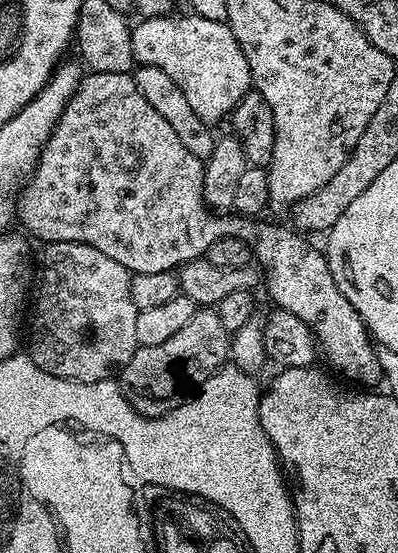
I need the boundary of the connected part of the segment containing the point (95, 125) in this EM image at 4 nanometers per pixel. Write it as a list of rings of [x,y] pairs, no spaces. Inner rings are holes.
[[[88,72],[81,75],[78,90],[72,95],[70,102],[62,110],[62,114],[58,118],[58,122],[54,126],[47,144],[40,151],[40,161],[37,162],[36,169],[32,171],[28,183],[24,185],[17,199],[16,215],[19,223],[24,223],[25,230],[23,229],[23,231],[29,237],[37,236],[40,242],[50,244],[54,242],[82,242],[86,246],[94,246],[98,250],[102,250],[102,254],[114,258],[114,262],[122,262],[122,266],[126,266],[126,270],[133,274],[158,274],[159,272],[171,272],[179,269],[181,264],[201,259],[207,253],[210,245],[218,242],[218,238],[233,236],[239,240],[246,240],[251,247],[255,263],[266,273],[267,283],[268,280],[272,283],[272,300],[276,303],[273,305],[279,311],[294,314],[294,318],[302,318],[302,322],[306,322],[306,326],[316,338],[319,351],[322,353],[322,360],[329,364],[327,367],[337,377],[345,376],[345,378],[340,378],[356,386],[376,386],[379,385],[376,383],[381,383],[380,353],[377,345],[374,343],[372,335],[369,334],[363,318],[358,314],[358,310],[354,310],[354,306],[350,306],[346,294],[342,294],[342,290],[338,290],[338,282],[334,282],[334,274],[330,274],[327,255],[321,249],[319,252],[308,241],[311,239],[307,235],[301,234],[291,227],[279,228],[276,224],[259,224],[261,221],[256,218],[245,218],[239,214],[217,214],[213,209],[209,208],[204,202],[204,160],[201,157],[190,154],[190,150],[186,150],[186,146],[182,146],[182,141],[178,138],[178,134],[174,134],[174,129],[170,127],[170,122],[166,122],[166,118],[162,118],[162,114],[158,114],[158,110],[154,110],[154,106],[150,106],[150,102],[146,102],[142,90],[138,90],[135,75],[126,72],[122,74]]]

